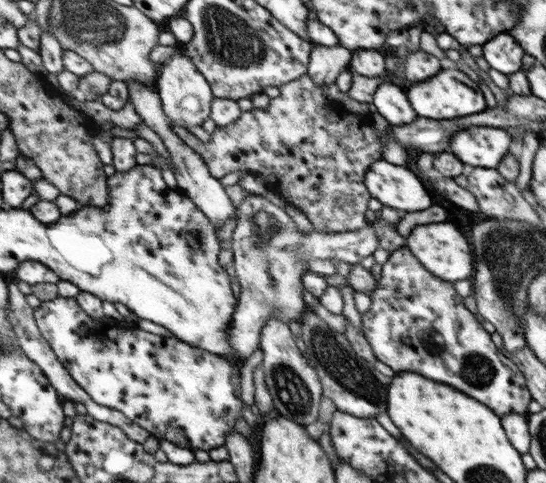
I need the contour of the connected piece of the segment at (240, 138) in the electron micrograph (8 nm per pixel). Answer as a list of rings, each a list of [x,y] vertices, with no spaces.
[[[303,75],[299,77],[297,81],[291,81],[287,85],[281,85],[279,87],[280,93],[279,97],[275,99],[271,99],[269,102],[269,106],[266,109],[252,109],[249,112],[242,112],[240,118],[235,120],[232,124],[223,127],[217,127],[215,132],[211,135],[211,141],[209,143],[203,143],[201,140],[197,139],[191,132],[187,131],[185,128],[179,126],[173,126],[172,132],[185,144],[189,145],[195,152],[198,152],[201,156],[201,160],[209,173],[217,179],[222,179],[227,174],[231,174],[233,172],[242,172],[242,173],[251,173],[257,175],[260,178],[263,178],[263,181],[273,188],[275,193],[281,194],[286,198],[287,204],[295,205],[295,208],[301,210],[307,215],[307,218],[310,220],[313,228],[317,230],[317,232],[326,232],[326,234],[330,234],[330,232],[351,232],[351,230],[363,230],[367,226],[370,226],[366,213],[368,212],[367,202],[372,197],[370,191],[367,190],[365,186],[365,177],[366,174],[370,171],[370,167],[374,165],[376,161],[382,160],[385,157],[384,144],[382,140],[380,140],[380,134],[373,130],[371,126],[365,126],[365,124],[361,124],[363,120],[359,118],[359,116],[355,116],[355,114],[341,114],[341,112],[337,112],[333,106],[331,106],[331,102],[329,102],[329,97],[323,94],[323,89],[321,85],[315,82],[314,79],[309,77],[309,75]]]

